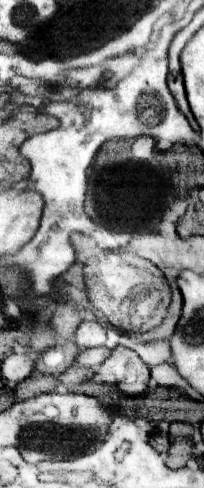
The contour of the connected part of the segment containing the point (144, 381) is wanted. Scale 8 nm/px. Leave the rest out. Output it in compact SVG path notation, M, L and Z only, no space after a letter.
M116 346L96 370L94 380L118 388L128 396L138 396L148 388L150 370L130 348Z

